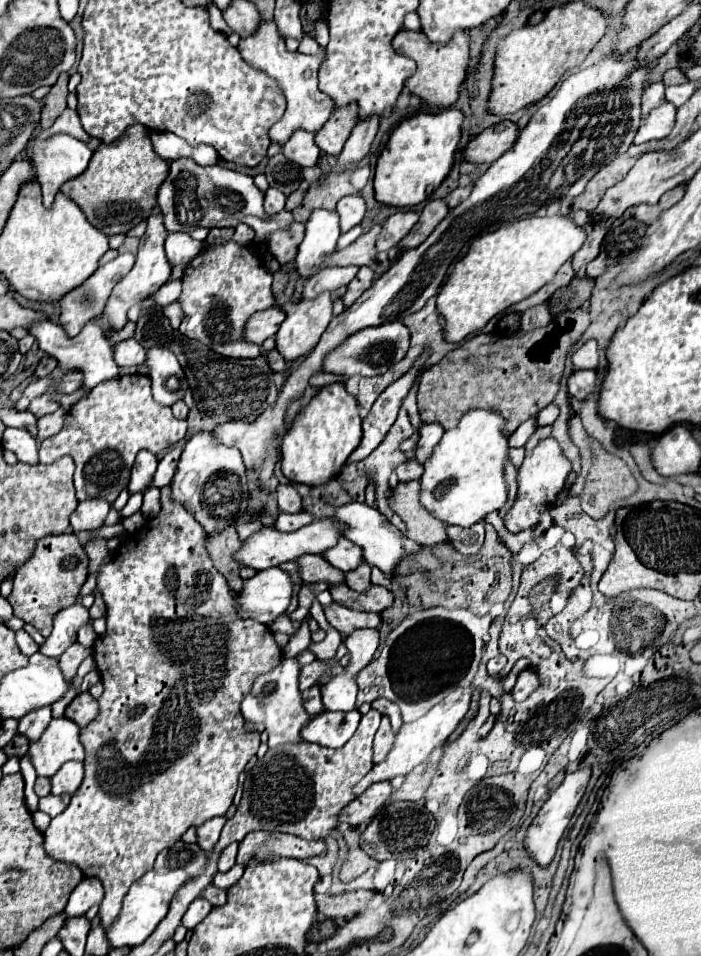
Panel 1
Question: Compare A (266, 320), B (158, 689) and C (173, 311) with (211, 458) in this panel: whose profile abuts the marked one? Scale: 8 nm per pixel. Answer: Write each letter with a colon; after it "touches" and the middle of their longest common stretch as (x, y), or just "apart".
A: apart
B: touches (187, 510)
C: apart

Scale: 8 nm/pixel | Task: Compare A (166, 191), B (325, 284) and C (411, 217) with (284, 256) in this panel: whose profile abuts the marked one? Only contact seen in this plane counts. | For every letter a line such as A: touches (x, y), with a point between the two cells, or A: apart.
A: touches (278, 231)
B: apart
C: apart

